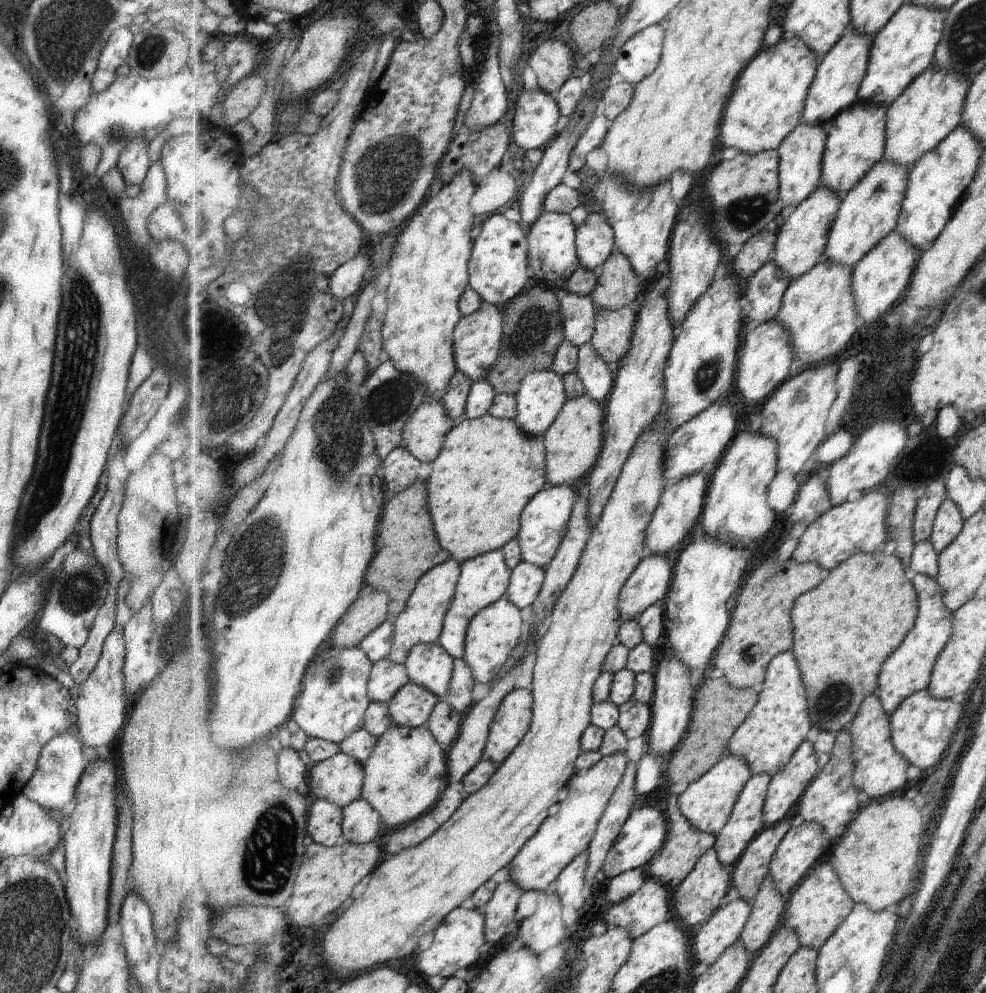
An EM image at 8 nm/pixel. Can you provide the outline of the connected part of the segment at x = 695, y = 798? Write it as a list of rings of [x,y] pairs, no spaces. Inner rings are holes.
[[[727,753],[703,778],[689,784],[687,789],[679,794],[677,802],[681,812],[697,830],[717,836],[729,822],[734,806],[752,775],[752,770],[744,759]]]

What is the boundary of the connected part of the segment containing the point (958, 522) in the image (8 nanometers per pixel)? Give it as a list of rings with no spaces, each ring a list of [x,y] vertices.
[[[947,498],[938,511],[930,542],[935,551],[943,553],[961,535],[966,521],[955,502]]]

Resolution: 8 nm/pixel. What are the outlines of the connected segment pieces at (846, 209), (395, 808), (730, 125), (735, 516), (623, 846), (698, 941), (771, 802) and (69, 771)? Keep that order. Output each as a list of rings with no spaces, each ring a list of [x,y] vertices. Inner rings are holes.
[[[883,157],[848,193],[832,228],[825,257],[849,265],[851,269],[889,233],[897,230],[904,200],[908,194],[911,170]]]
[[[441,700],[432,712],[427,725],[413,728],[395,724],[389,728],[383,736],[378,738],[371,758],[363,763],[366,777],[362,798],[379,812],[383,823],[392,827],[394,831],[421,815],[427,814],[440,801],[440,796],[445,789],[450,787],[447,754],[441,745],[445,745],[450,750],[452,744],[459,738],[463,715],[446,700]]]
[[[797,35],[791,38],[782,38],[779,42],[761,51],[757,58],[747,66],[745,74],[741,74],[737,88],[733,91],[733,98],[725,109],[725,118],[722,122],[721,140],[723,146],[735,147],[741,153],[759,154],[778,149],[784,138],[796,129],[804,118],[804,110],[808,94],[820,66],[821,56]]]
[[[757,431],[741,432],[732,440],[715,468],[706,497],[703,526],[700,532],[722,541],[749,548],[753,540],[763,538],[775,524],[777,514],[769,504],[769,485],[779,472],[778,442],[776,438]]]
[[[647,806],[635,808],[629,820],[623,825],[619,838],[615,841],[611,852],[607,855],[606,864],[602,868],[605,876],[610,879],[623,874],[625,871],[644,867],[653,857],[664,848],[668,836],[668,819],[665,811],[657,810],[657,807]]]
[[[737,898],[721,906],[694,936],[694,958],[698,964],[704,962],[709,968],[730,946],[739,944],[751,916],[752,905],[745,899]]]
[[[809,739],[797,749],[785,770],[772,777],[768,800],[764,806],[767,826],[784,820],[789,810],[800,802],[817,772],[821,772],[819,760],[813,748],[813,740]]]
[[[74,725],[63,733],[50,738],[42,747],[31,778],[20,790],[29,800],[45,809],[68,809],[74,798],[74,786],[82,770],[89,762],[82,757],[78,736],[74,734]]]

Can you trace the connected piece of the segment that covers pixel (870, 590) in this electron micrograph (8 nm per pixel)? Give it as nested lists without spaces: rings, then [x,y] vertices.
[[[880,550],[855,554],[830,571],[821,586],[797,598],[797,606],[793,610],[795,636],[792,651],[797,657],[808,690],[808,711],[815,728],[834,736],[849,728],[865,699],[877,694],[885,661],[904,644],[916,626],[918,611],[918,593],[905,573],[902,561],[895,553],[886,555]]]

